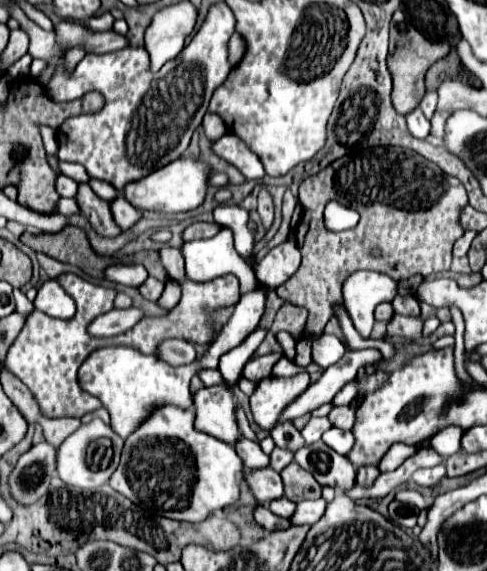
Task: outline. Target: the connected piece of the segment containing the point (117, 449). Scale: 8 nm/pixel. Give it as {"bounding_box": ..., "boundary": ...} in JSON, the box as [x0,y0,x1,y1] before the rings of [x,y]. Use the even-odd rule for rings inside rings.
{"bounding_box":[57,419,123,489],"boundary":[[[93,419],[87,425],[81,425],[75,433],[71,433],[57,449],[57,473],[59,477],[73,487],[93,489],[99,485],[105,485],[113,471],[119,465],[119,455],[123,449],[123,439],[113,433],[113,429],[103,423],[101,419]],[[97,437],[109,437],[113,443],[113,457],[109,467],[103,471],[91,471],[85,463],[85,451],[87,445]]]}

